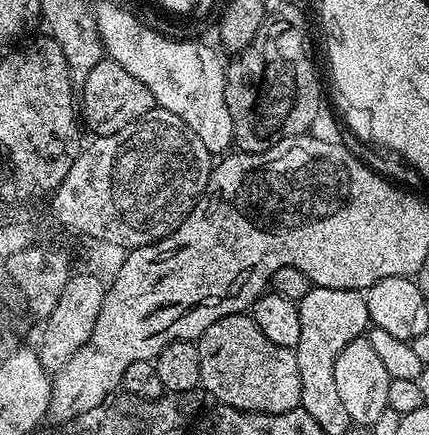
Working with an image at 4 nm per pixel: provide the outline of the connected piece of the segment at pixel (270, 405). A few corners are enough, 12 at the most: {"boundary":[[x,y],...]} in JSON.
{"boundary":[[245,313],[196,340],[201,387],[240,411],[301,406],[294,348]]}

